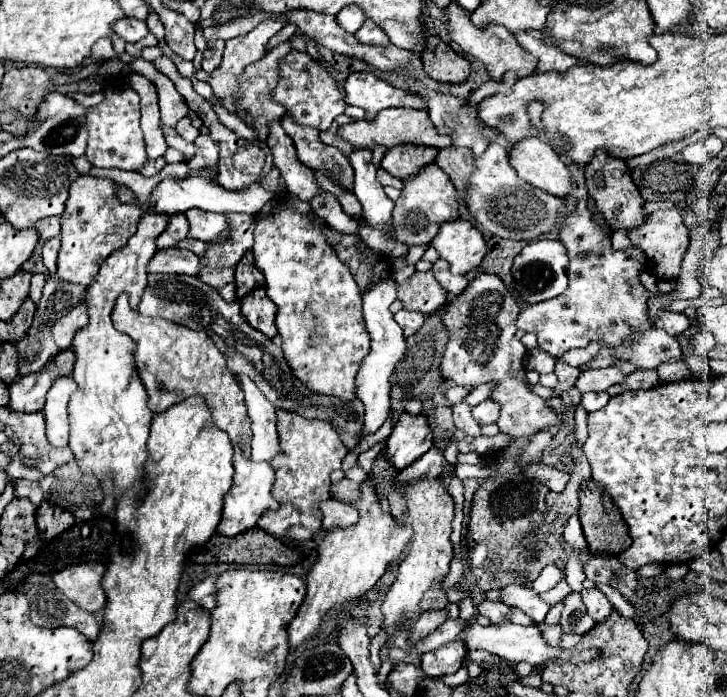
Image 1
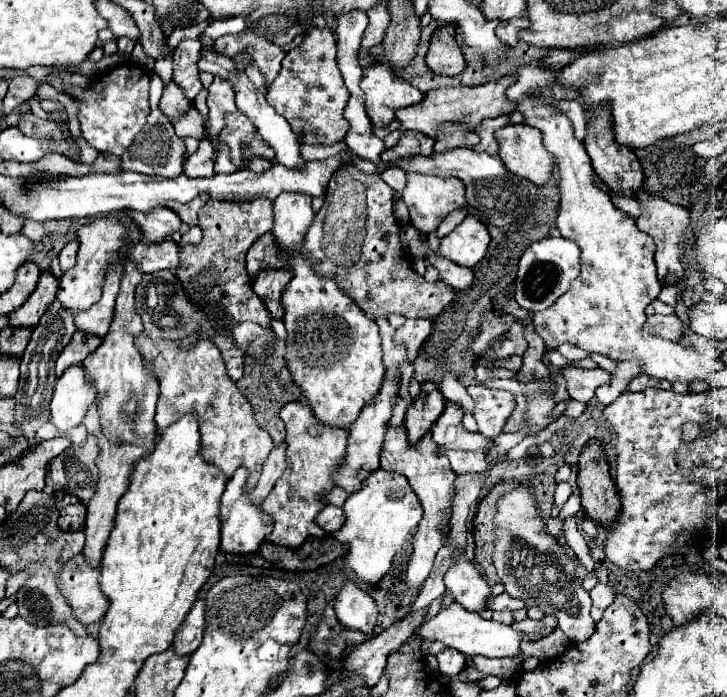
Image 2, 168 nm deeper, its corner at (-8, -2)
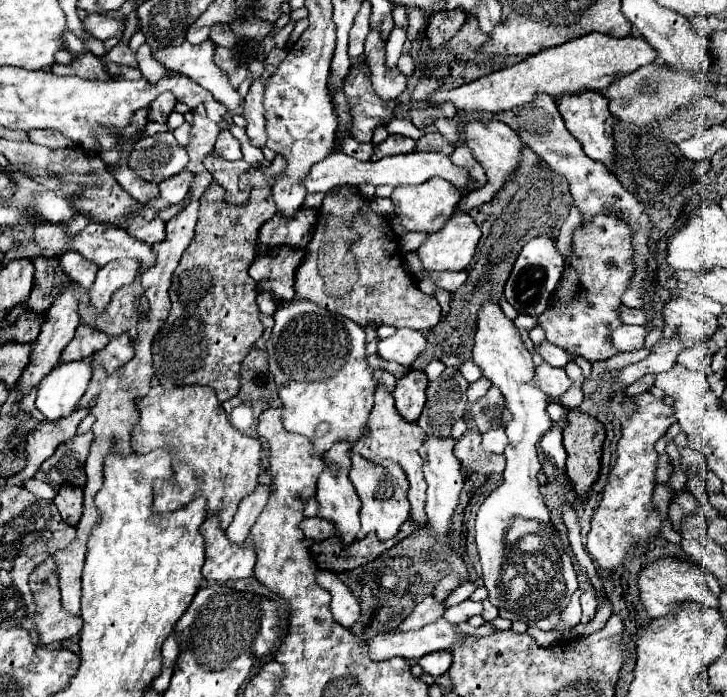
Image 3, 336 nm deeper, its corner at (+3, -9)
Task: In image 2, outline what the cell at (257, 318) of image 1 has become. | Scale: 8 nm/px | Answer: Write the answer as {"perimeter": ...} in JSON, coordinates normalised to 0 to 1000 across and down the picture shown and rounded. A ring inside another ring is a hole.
{"perimeter":[[[359,387],[359,393],[351,396],[348,402],[348,416],[354,419],[354,425],[365,433],[367,445],[373,448],[376,456],[387,456],[389,453],[389,439],[387,439],[387,422],[395,413],[395,405],[403,399],[400,387]]]}

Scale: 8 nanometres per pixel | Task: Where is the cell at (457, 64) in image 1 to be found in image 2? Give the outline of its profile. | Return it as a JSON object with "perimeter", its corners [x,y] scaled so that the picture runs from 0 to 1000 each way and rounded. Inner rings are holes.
{"perimeter":[[[626,34],[604,37],[593,52],[587,95],[607,109],[629,109],[640,98],[637,75],[626,57]]]}

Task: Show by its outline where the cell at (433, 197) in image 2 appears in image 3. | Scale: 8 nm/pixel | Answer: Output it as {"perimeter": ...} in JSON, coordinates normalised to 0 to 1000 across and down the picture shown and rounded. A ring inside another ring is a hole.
{"perimeter":[[[594,257],[586,260],[580,265],[572,268],[545,268],[539,274],[539,291],[542,291],[542,303],[550,311],[553,323],[561,331],[578,331],[578,334],[600,334],[608,329],[608,323],[619,314],[624,297],[633,288],[633,277],[630,271],[624,271],[622,263],[611,260],[611,257]]]}

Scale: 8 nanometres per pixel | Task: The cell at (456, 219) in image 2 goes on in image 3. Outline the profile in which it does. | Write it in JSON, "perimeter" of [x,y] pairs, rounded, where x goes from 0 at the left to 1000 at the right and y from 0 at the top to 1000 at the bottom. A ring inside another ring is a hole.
{"perimeter":[[[682,171],[669,174],[669,176],[663,176],[663,174],[649,174],[649,176],[644,176],[644,179],[635,185],[635,197],[638,197],[641,208],[649,214],[655,231],[666,240],[669,254],[671,254],[671,260],[669,260],[666,268],[660,268],[660,271],[652,274],[652,277],[635,280],[635,286],[633,286],[630,297],[627,297],[627,303],[641,303],[641,306],[644,306],[646,300],[652,300],[652,297],[657,297],[657,294],[674,288],[674,283],[680,283],[680,277],[688,274],[688,268],[693,268],[693,263],[707,254],[710,242],[715,240],[715,220],[718,220],[718,214],[721,214],[721,205],[715,202],[715,194],[713,194],[710,188],[704,188],[696,176],[688,176],[688,174],[682,174]]]}

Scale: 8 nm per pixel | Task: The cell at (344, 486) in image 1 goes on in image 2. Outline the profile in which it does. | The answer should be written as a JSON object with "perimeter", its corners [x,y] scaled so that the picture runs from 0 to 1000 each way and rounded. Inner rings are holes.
{"perimeter":[[[461,697],[461,700],[458,700],[458,703],[455,703],[450,712],[444,712],[442,717],[444,717],[447,723],[472,726],[472,723],[475,723],[475,717],[477,717],[477,712],[480,712],[480,709],[477,709],[472,700],[464,700],[464,697]]]}

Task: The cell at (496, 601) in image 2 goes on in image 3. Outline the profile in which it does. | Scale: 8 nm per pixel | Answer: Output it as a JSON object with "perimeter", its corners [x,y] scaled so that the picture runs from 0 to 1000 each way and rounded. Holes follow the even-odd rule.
{"perimeter":[[[635,862],[633,868],[624,868],[624,871],[619,871],[613,879],[611,879],[611,885],[616,888],[616,891],[622,891],[622,894],[635,894],[635,891],[644,891],[646,885],[652,885],[652,882],[663,882],[663,865],[652,865],[652,862]]]}

